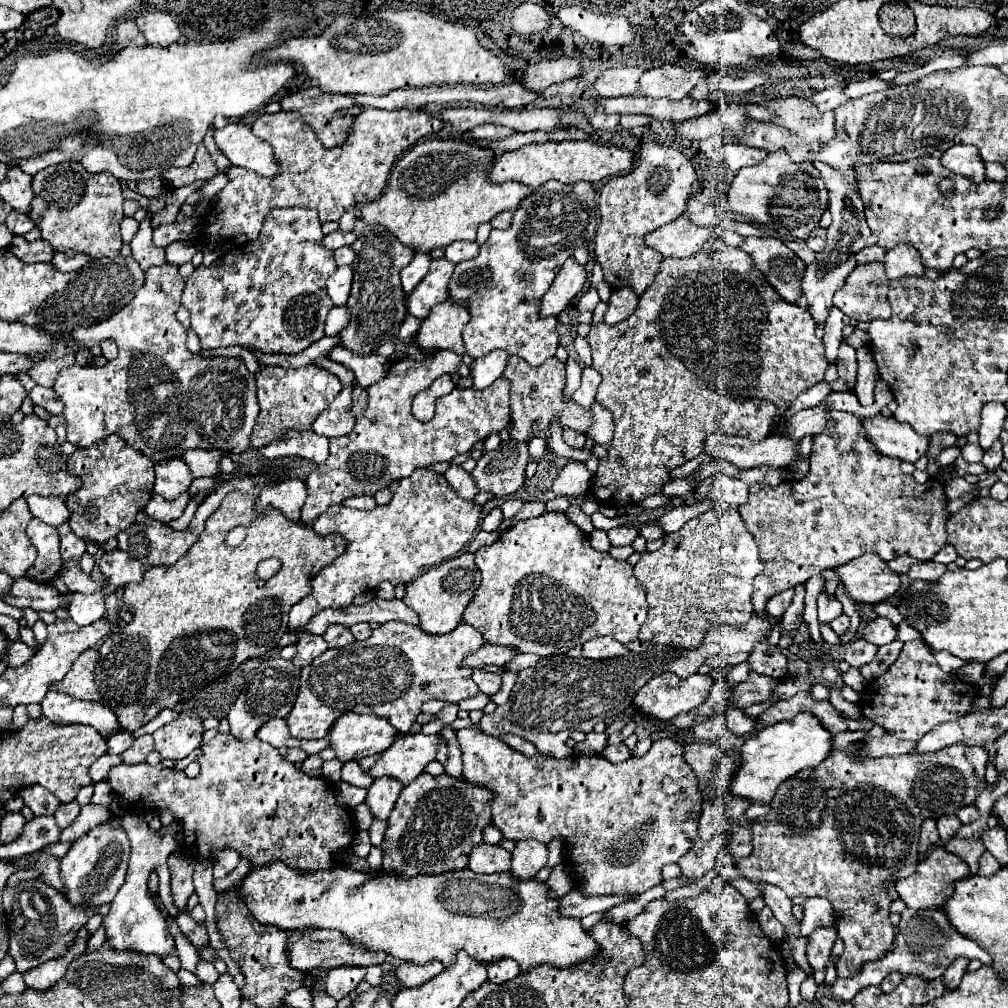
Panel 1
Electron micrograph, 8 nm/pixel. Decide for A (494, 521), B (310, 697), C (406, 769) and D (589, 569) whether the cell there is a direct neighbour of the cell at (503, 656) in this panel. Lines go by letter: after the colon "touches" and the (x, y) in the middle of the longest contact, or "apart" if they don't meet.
A: apart
B: touches (470, 655)
C: apart
D: touches (505, 646)

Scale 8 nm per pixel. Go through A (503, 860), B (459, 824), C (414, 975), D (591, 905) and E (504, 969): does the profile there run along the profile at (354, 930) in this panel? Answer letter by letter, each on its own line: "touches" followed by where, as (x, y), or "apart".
A: touches (485, 873)
B: touches (421, 874)
C: touches (425, 962)
D: touches (566, 915)
E: touches (507, 958)

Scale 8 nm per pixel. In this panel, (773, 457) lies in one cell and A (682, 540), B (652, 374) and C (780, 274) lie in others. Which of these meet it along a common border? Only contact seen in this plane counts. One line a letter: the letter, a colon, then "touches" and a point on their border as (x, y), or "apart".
A: apart
B: touches (732, 435)
C: apart

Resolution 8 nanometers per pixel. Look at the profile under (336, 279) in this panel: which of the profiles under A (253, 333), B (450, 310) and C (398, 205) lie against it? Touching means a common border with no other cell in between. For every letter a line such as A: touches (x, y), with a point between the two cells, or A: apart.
A: touches (326, 289)
B: apart
C: apart

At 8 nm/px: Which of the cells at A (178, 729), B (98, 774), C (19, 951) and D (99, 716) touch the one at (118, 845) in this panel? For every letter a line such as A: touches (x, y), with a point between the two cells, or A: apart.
A: apart
B: apart
C: touches (81, 906)
D: apart

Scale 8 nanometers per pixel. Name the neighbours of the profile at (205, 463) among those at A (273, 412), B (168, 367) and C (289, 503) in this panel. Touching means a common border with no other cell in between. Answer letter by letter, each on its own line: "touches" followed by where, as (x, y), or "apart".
A: apart
B: touches (203, 449)
C: apart

